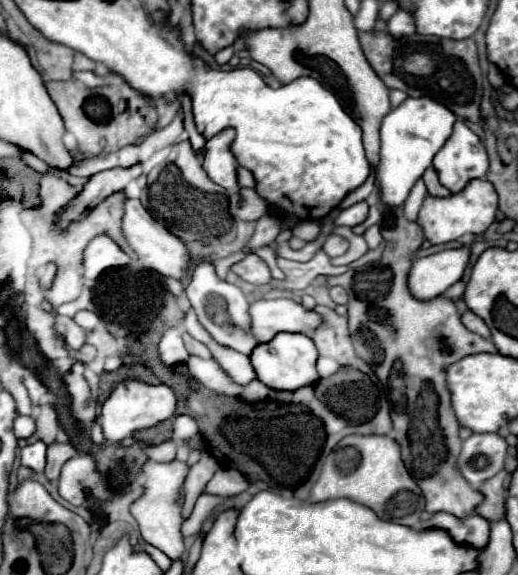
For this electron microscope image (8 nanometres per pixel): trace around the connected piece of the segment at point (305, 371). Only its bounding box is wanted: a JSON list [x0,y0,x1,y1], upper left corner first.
[251,332,319,392]

